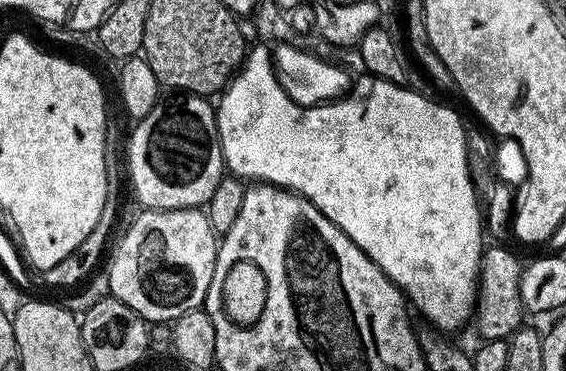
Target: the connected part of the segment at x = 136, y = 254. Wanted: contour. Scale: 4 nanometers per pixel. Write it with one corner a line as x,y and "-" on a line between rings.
148,209
127,229
107,269
110,296
125,303
148,323
174,323
181,315
200,308
207,300
217,252
217,235
206,212
198,209

